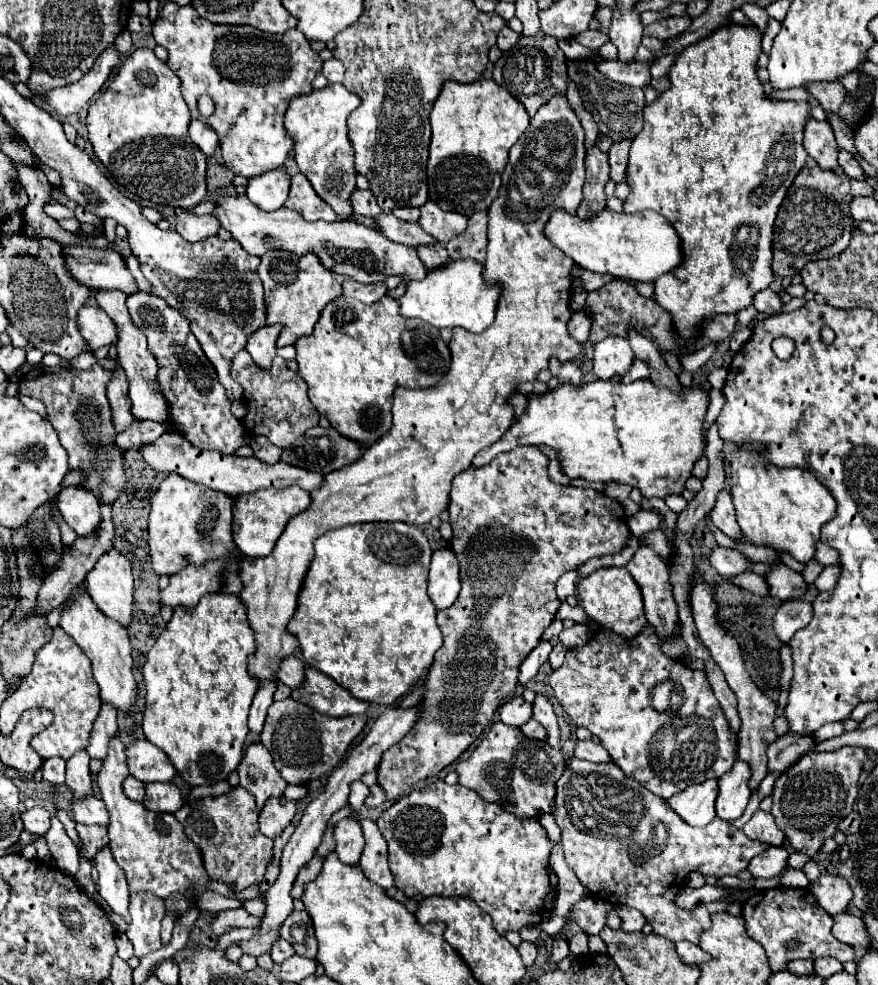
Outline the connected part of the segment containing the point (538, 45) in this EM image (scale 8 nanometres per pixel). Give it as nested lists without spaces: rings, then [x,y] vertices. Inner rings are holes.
[[[538,33],[534,37],[520,37],[518,43],[504,51],[502,57],[494,65],[494,81],[508,89],[528,111],[530,117],[536,115],[536,111],[548,103],[548,97],[552,95],[566,95],[568,89],[568,75],[566,75],[566,57],[558,47],[558,41],[550,35]]]

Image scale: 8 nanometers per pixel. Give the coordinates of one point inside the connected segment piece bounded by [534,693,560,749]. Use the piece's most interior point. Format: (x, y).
(544, 713)

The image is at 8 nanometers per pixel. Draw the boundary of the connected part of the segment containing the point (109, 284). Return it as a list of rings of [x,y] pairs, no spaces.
[[[62,245],[62,251],[66,255],[70,275],[76,281],[92,287],[94,291],[120,289],[126,295],[138,291],[138,283],[120,253],[110,249],[90,249],[74,245]]]

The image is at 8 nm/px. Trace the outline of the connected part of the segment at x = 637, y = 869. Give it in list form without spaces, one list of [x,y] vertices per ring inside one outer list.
[[[570,759],[564,775],[556,781],[556,811],[552,811],[552,815],[562,829],[566,863],[572,867],[572,871],[590,891],[590,895],[612,905],[620,903],[638,909],[652,925],[656,935],[662,935],[674,943],[684,939],[690,943],[698,943],[700,933],[710,927],[708,915],[716,911],[716,907],[698,907],[696,911],[684,911],[676,907],[674,897],[686,885],[686,877],[692,871],[700,871],[702,875],[710,877],[738,875],[748,867],[752,857],[768,849],[768,845],[748,839],[742,829],[718,817],[714,817],[706,827],[688,827],[666,805],[664,799],[652,795],[646,787],[626,777],[614,763],[598,765],[590,761]]]

